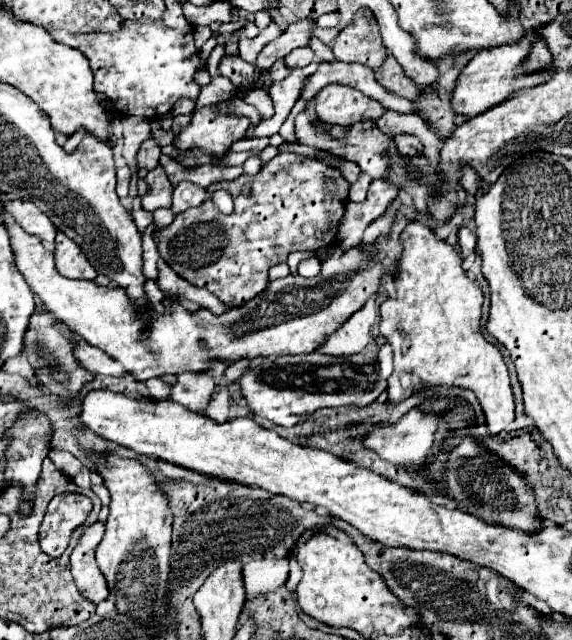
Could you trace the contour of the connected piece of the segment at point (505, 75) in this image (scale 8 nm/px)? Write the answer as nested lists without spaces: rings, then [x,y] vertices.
[[[531,35],[525,37],[521,43],[513,43],[513,45],[501,45],[495,49],[483,49],[479,51],[463,69],[461,75],[457,77],[455,89],[451,93],[451,107],[457,115],[463,117],[475,117],[483,111],[487,111],[489,107],[499,105],[501,101],[505,101],[515,89],[521,87],[533,87],[539,83],[545,83],[551,75],[549,73],[527,73],[525,69],[521,69],[523,59],[527,57],[531,47]]]

